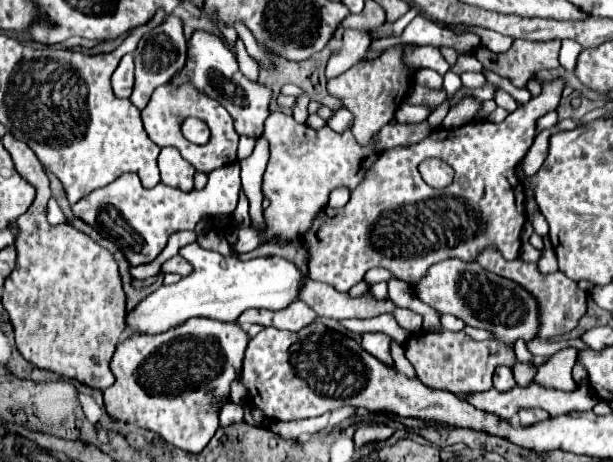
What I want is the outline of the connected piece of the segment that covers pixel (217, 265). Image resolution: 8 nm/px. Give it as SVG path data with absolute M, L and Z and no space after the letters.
M197 242L183 246L179 254L193 266L193 272L177 284L157 288L125 314L125 326L133 328L135 334L161 334L181 326L193 316L235 322L237 316L249 308L281 310L297 300L297 288L303 280L303 274L295 268L295 264L279 256L259 256L251 260L231 256L223 258L217 252L203 250Z

